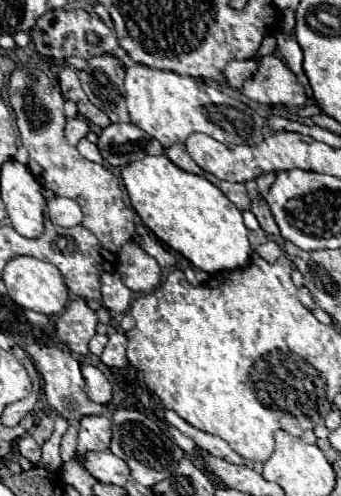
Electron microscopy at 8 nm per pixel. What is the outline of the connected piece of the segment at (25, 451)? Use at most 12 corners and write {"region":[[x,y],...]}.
{"region":[[25,434],[19,454],[33,464],[41,458],[41,446]]}

